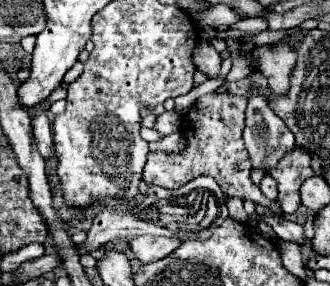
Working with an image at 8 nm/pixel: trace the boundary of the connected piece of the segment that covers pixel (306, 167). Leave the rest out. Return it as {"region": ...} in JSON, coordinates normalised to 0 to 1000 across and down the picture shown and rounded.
{"region":[[[894,517],[815,601],[815,615],[833,615],[833,629],[845,643],[839,706],[852,713],[852,734],[864,748],[882,748],[912,713],[912,692],[906,692],[912,636],[924,622],[948,615],[942,545],[930,531],[918,531],[912,517]]]}

